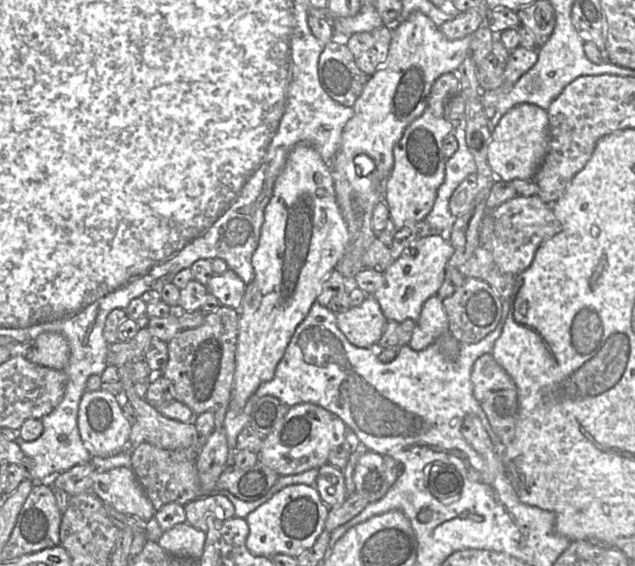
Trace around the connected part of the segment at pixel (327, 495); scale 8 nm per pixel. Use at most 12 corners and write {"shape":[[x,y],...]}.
{"shape":[[325,464],[314,487],[328,507],[350,496],[342,469]]}

